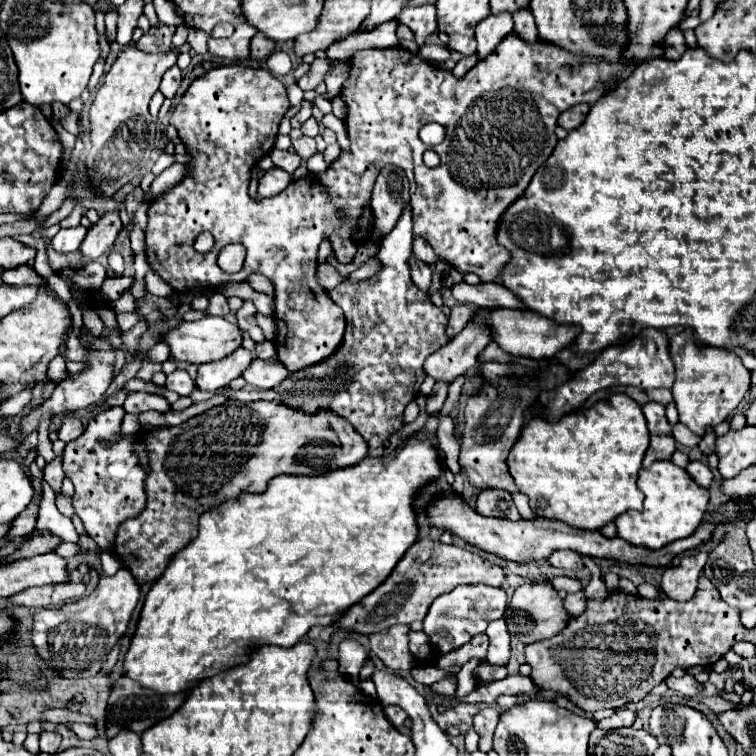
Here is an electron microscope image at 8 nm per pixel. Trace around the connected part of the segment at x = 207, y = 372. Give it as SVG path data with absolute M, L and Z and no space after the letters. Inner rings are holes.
M238 347L234 353L230 353L220 361L200 365L196 385L202 391L216 391L220 387L228 387L232 379L242 375L242 371L250 365L250 361L252 361L250 351L244 347Z

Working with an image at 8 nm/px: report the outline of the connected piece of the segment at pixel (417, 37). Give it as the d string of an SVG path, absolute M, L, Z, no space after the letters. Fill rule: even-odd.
M422 5L414 9L404 9L398 15L398 21L408 25L414 33L414 41L418 45L424 45L432 33L436 33L436 7L434 5Z

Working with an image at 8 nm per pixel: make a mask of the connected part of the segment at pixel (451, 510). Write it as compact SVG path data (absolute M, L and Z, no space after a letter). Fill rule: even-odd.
M448 493L448 495L434 495L432 501L428 503L428 521L432 527L448 531L460 539L464 539L466 543L494 553L502 559L508 561L518 561L518 563L528 563L534 559L548 559L552 555L552 551L556 549L572 549L578 553L594 553L590 557L610 557L616 561L624 561L624 563L636 563L636 565L670 565L670 561L686 551L686 549L694 549L700 543L708 541L714 525L722 523L722 521L730 521L734 519L738 513L746 513L752 507L748 505L748 501L744 503L724 503L720 505L712 515L704 517L704 523L696 529L696 533L692 533L688 539L680 539L674 543L668 543L664 549L658 551L650 551L650 549L642 549L642 547L634 547L630 543L626 543L624 539L616 537L616 539L606 539L600 531L582 531L582 529L572 529L570 525L564 525L560 521L548 521L548 519L520 519L520 521L510 521L510 519L500 519L500 517L484 517L480 515L476 509L472 509L460 495L456 493Z

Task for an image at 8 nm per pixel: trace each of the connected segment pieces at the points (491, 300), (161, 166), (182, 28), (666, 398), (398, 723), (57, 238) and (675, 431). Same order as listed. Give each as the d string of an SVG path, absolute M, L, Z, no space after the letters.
M454 283L450 287L452 295L460 303L468 303L472 307L524 307L516 295L512 295L506 287L498 283L480 283L480 285L468 285L468 283Z
M162 151L162 155L158 157L158 161L154 163L154 167L152 167L152 171L154 171L154 175L160 175L164 169L168 169L172 163L176 161L176 155L174 153L168 153L168 151Z
M185 24L178 26L175 30L171 50L175 50L176 48L182 46L185 42L187 42L187 37L189 34L189 27Z
M650 389L646 390L646 393L652 401L656 401L664 406L673 401L671 389Z
M388 707L388 709L384 709L386 711L386 717L388 717L388 721L394 725L394 727L402 727L404 725L404 721L408 719L408 715L400 709L400 707Z
M78 225L72 229L60 229L54 237L52 237L52 249L58 253L72 253L76 249L80 249L80 243L86 235L86 227Z
M676 423L676 425L672 427L672 435L674 435L674 439L676 439L680 445L686 445L686 447L696 447L696 445L700 443L700 437L692 435L692 431L690 431L690 429L684 429L684 425L680 425L680 423Z

